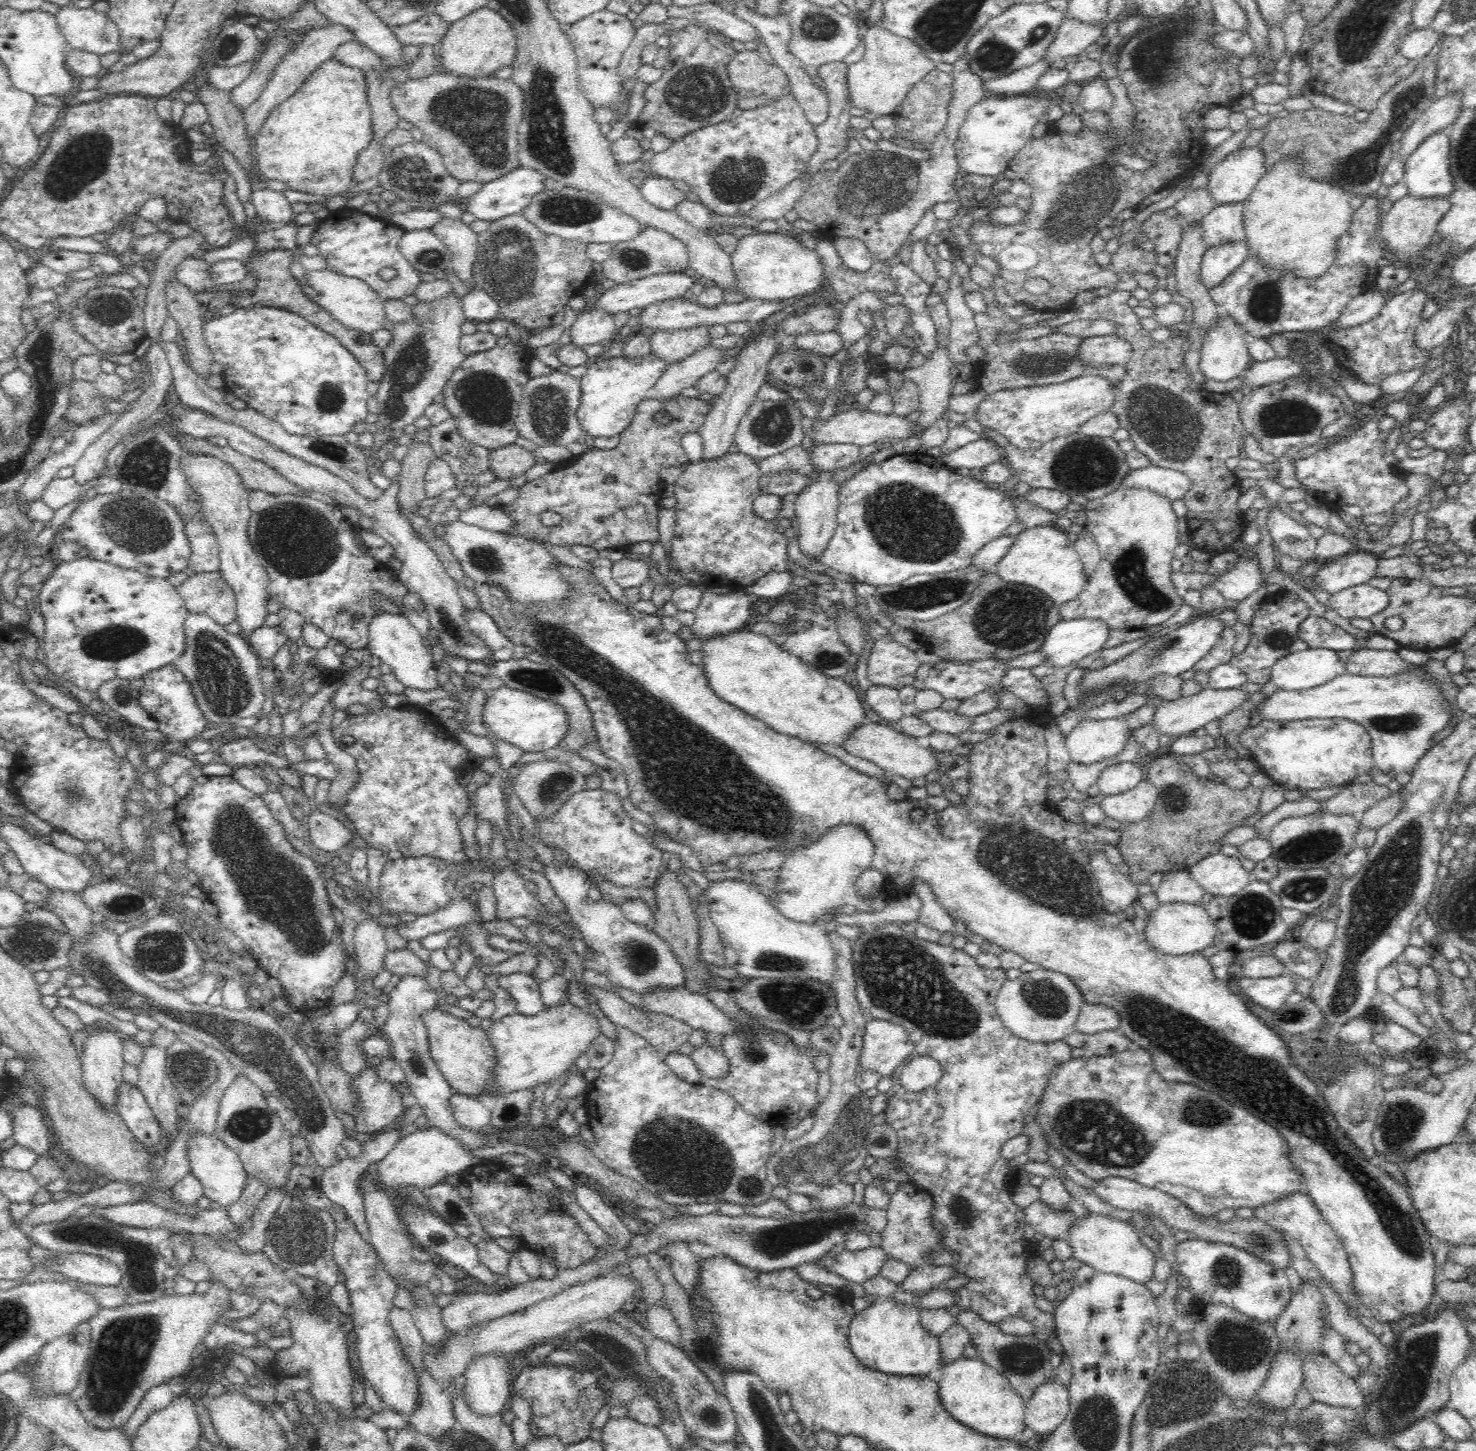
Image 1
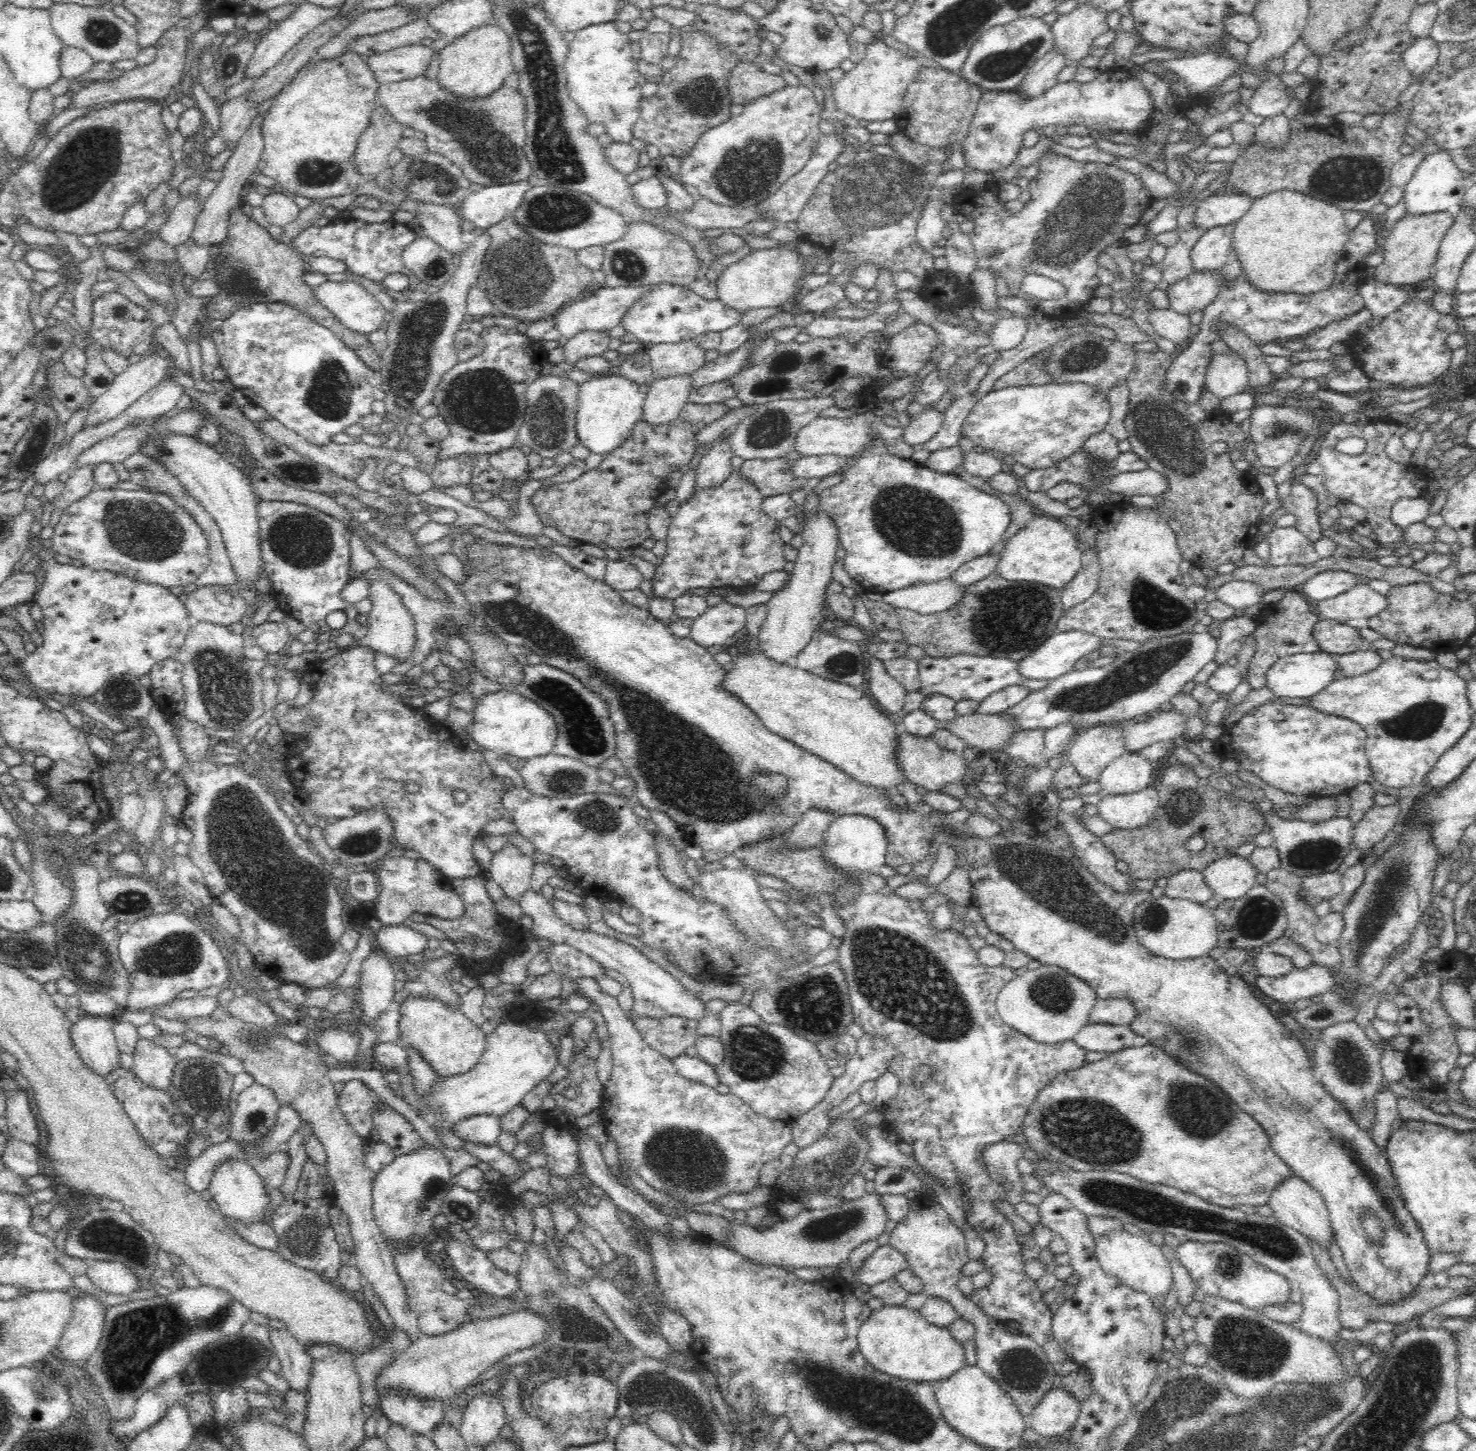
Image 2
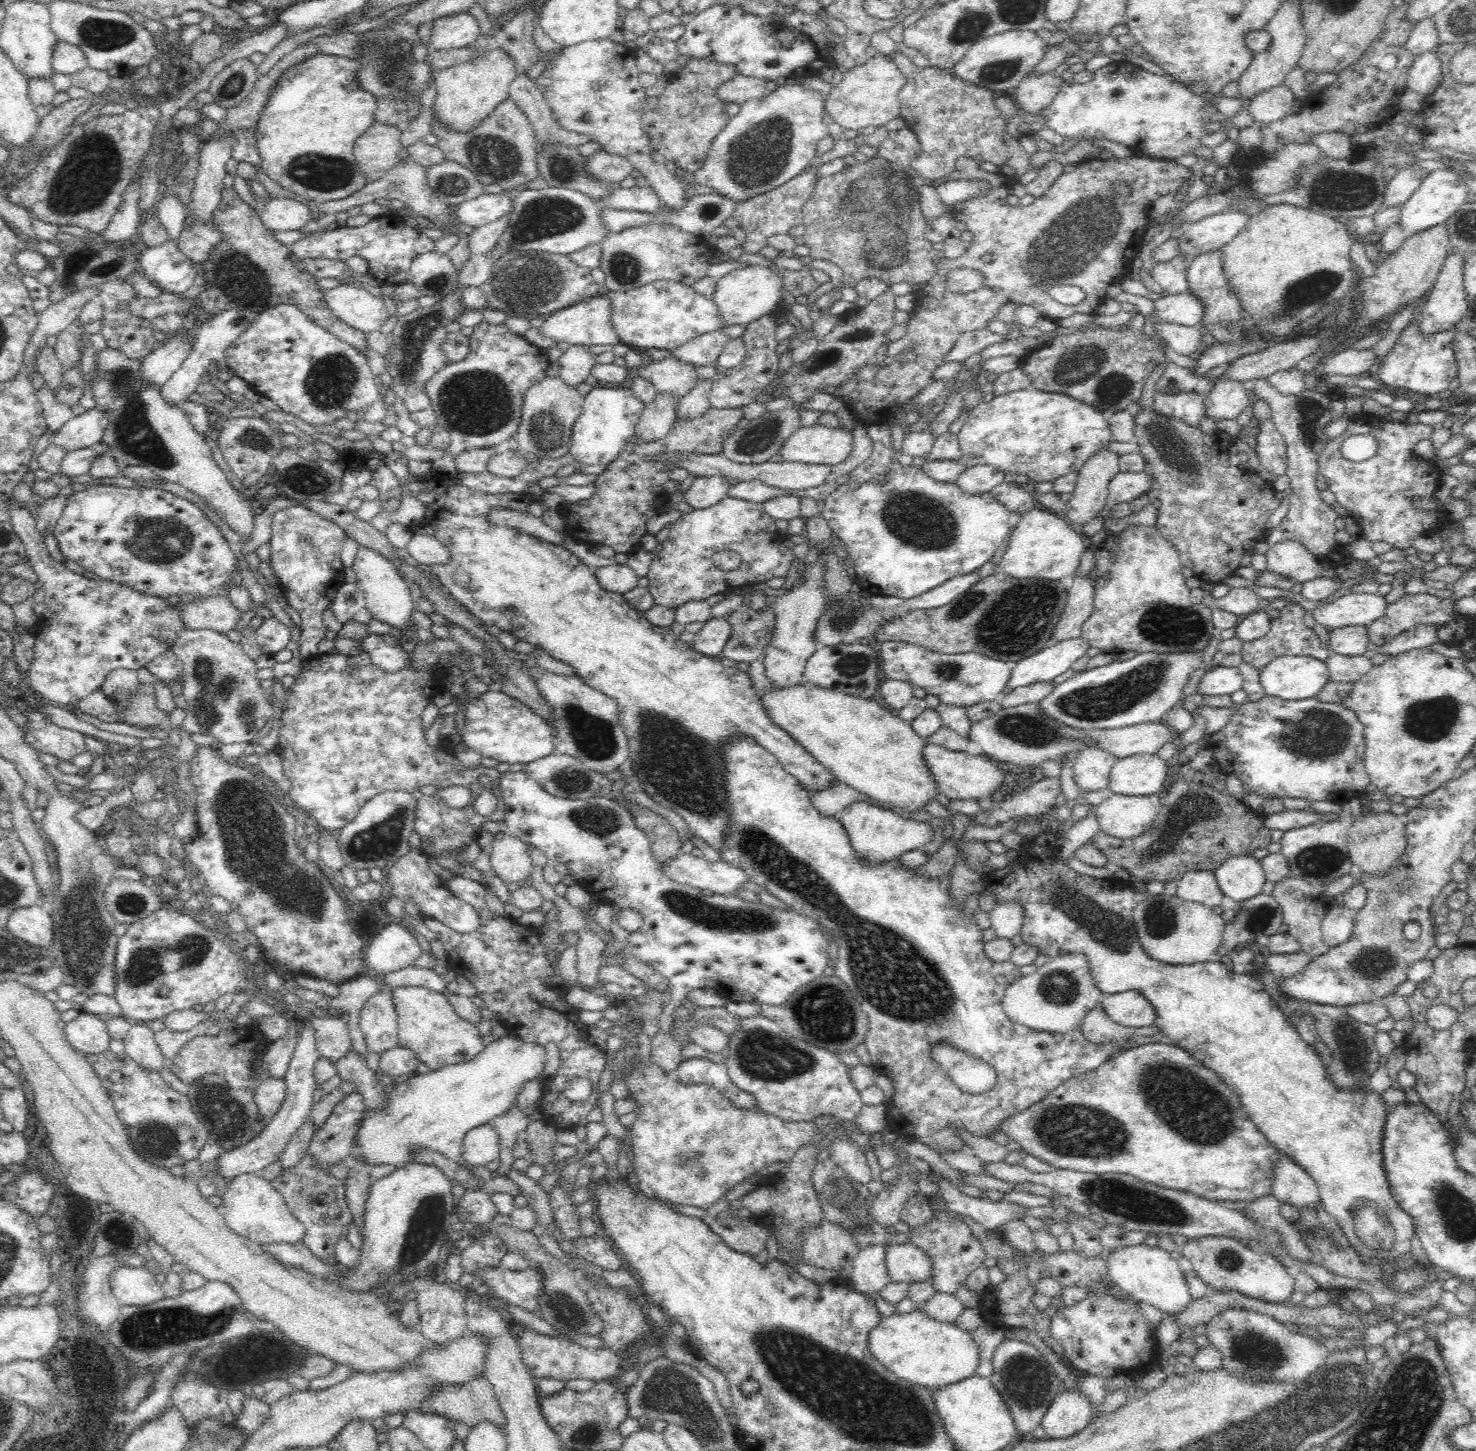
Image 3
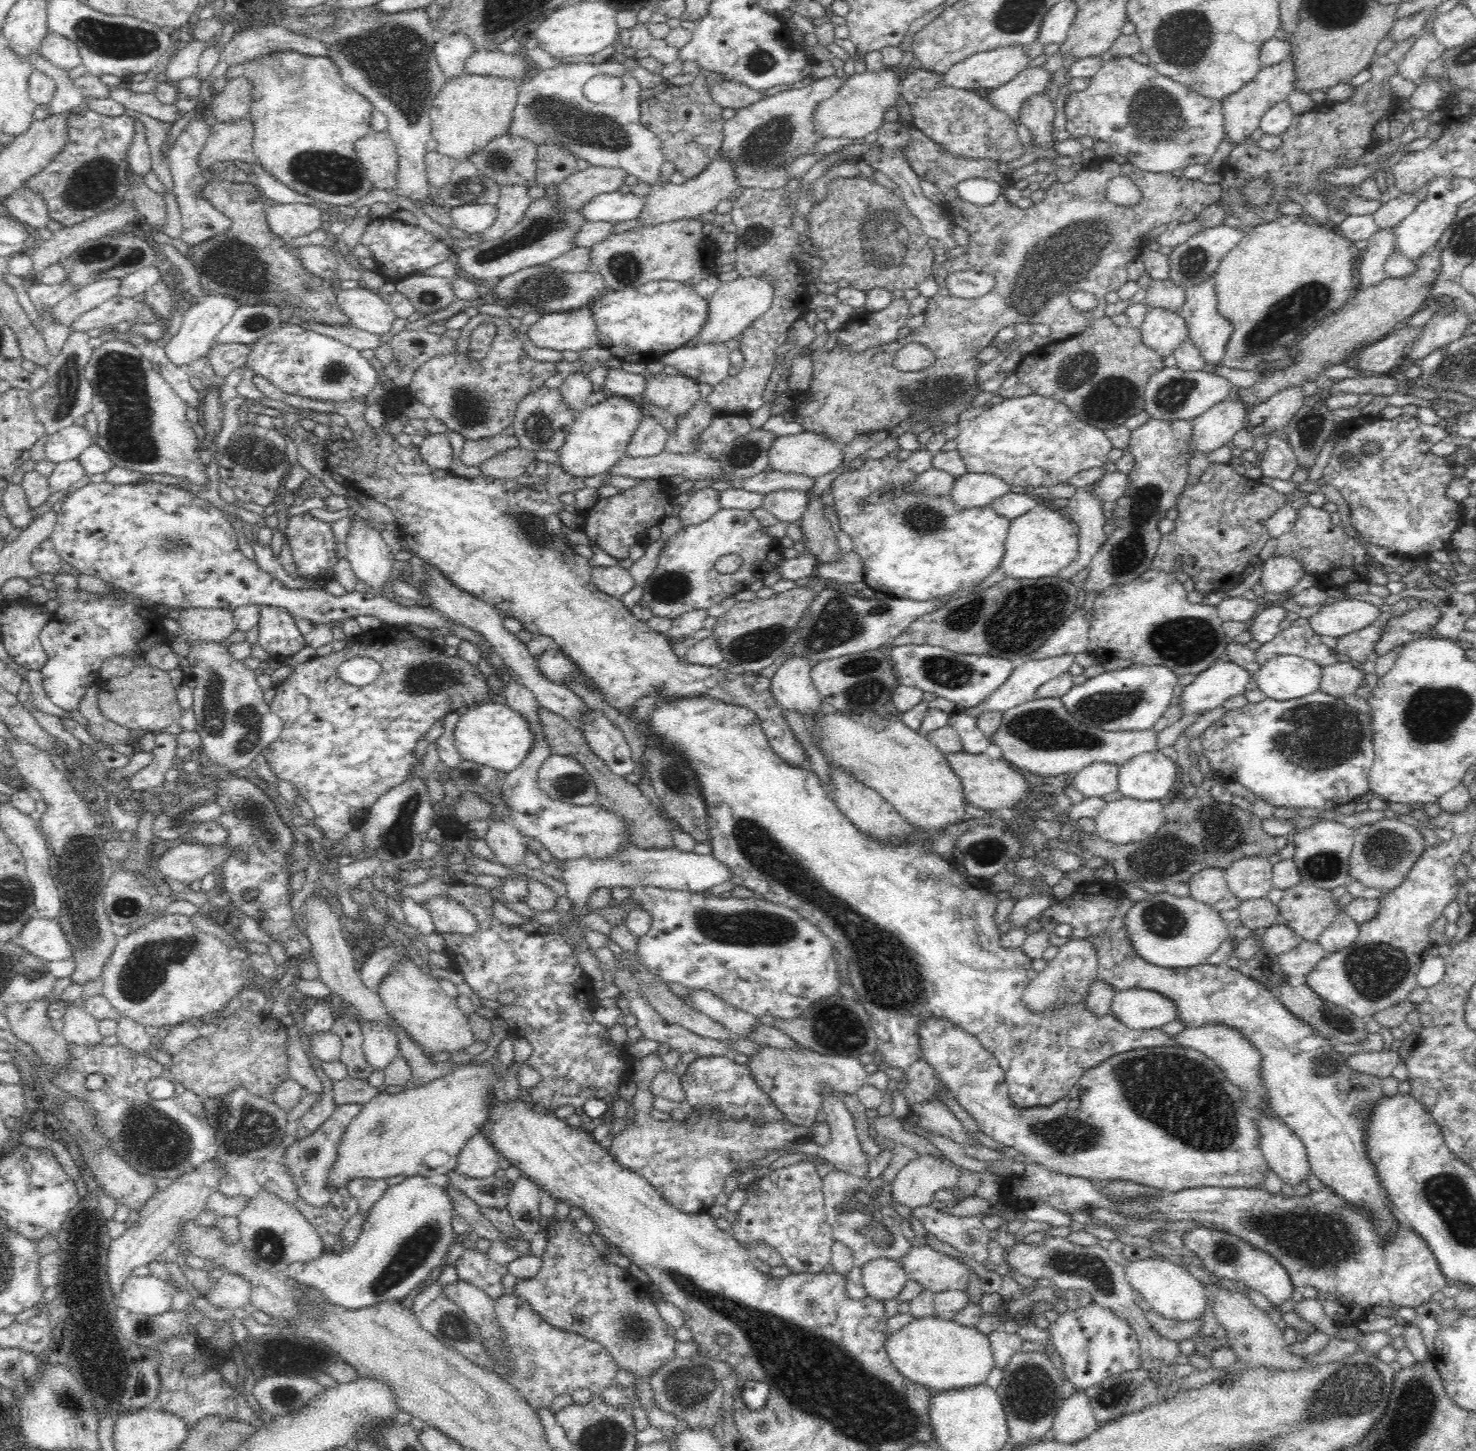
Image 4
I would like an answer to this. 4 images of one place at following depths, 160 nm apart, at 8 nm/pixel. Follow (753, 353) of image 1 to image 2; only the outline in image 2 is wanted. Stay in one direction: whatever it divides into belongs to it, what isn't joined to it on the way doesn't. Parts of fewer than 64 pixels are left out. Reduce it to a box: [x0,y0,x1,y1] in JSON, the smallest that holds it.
[695,441,732,493]

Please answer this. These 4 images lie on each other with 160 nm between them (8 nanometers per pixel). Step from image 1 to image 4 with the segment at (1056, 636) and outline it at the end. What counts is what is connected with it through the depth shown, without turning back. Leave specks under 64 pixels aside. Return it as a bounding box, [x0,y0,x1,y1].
[955,655,1074,720]

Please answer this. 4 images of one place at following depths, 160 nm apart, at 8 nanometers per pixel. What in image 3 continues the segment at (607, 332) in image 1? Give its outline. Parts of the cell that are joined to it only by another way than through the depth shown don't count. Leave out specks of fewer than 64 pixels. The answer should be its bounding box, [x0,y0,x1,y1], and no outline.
[559,345,595,389]

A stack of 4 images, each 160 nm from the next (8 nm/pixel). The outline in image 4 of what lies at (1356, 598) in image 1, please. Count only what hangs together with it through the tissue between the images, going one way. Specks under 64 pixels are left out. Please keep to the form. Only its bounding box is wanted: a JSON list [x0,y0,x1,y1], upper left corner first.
[1309,597,1379,638]

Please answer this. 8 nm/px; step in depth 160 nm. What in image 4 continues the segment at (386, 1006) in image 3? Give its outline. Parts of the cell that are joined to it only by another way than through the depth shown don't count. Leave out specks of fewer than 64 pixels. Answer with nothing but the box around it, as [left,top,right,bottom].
[361,1021,398,1070]

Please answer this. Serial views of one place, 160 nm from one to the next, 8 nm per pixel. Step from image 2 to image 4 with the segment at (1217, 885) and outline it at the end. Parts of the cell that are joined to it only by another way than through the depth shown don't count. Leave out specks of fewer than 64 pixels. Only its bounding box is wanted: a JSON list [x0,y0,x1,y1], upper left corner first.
[1225,856,1274,900]

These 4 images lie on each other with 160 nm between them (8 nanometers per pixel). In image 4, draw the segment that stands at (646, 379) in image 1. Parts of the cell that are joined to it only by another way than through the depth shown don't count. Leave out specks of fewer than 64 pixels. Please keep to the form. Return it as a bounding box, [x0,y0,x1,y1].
[556,395,644,479]

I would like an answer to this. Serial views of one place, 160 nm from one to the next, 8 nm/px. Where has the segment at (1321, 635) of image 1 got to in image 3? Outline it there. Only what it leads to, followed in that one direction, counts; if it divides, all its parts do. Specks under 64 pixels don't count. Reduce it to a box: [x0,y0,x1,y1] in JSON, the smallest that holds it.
[1328,626,1371,656]

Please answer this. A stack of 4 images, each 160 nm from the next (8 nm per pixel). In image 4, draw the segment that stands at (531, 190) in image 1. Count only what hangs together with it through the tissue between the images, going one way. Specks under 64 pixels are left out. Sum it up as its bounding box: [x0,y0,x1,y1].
[448,204,497,236]

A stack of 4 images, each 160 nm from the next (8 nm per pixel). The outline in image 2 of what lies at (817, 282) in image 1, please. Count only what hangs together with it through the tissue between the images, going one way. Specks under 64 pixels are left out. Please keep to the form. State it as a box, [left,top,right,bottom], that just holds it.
[716,246,806,316]

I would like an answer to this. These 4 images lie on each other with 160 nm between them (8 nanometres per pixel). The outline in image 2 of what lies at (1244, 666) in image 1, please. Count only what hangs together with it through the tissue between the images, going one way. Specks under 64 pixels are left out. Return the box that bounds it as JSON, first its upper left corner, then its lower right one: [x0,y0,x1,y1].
[1247,589,1321,690]

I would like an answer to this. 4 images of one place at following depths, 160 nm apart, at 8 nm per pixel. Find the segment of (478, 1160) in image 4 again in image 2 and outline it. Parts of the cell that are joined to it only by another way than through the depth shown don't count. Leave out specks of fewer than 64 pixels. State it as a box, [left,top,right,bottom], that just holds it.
[453,1115,502,1147]

